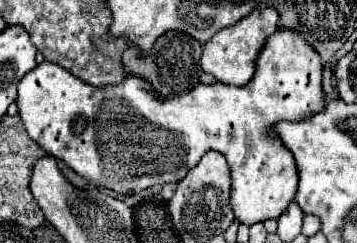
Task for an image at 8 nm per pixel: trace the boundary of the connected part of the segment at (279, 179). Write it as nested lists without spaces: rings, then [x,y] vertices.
[[[279,27],[273,35],[267,37],[263,49],[259,51],[257,55],[257,61],[255,61],[255,75],[253,79],[243,85],[243,87],[233,87],[233,85],[203,85],[199,83],[195,89],[179,95],[179,97],[169,97],[169,99],[159,99],[153,91],[151,91],[151,83],[147,79],[141,79],[137,75],[129,75],[127,81],[123,81],[121,85],[107,85],[105,89],[93,89],[91,85],[85,85],[81,79],[73,77],[67,69],[59,67],[59,65],[51,65],[49,61],[43,61],[41,65],[37,65],[33,71],[29,71],[21,81],[19,81],[19,97],[17,97],[17,105],[19,105],[19,115],[25,123],[25,129],[29,133],[31,139],[37,141],[37,145],[47,151],[49,155],[57,157],[57,159],[63,159],[67,163],[67,167],[71,167],[79,177],[87,179],[87,181],[93,181],[101,187],[107,187],[119,195],[131,195],[131,193],[139,193],[151,185],[165,185],[165,183],[175,183],[175,181],[181,181],[189,169],[193,169],[205,151],[209,149],[215,149],[219,153],[225,155],[229,167],[231,167],[231,207],[235,211],[235,219],[239,223],[245,223],[245,225],[253,225],[253,223],[259,223],[259,221],[267,221],[267,219],[277,219],[285,209],[287,205],[295,199],[297,195],[297,189],[299,189],[299,173],[297,173],[297,167],[295,167],[295,159],[293,159],[293,153],[283,145],[283,141],[277,137],[277,133],[273,131],[273,125],[279,123],[279,121],[301,121],[301,119],[309,119],[317,113],[321,113],[325,109],[325,93],[323,93],[323,61],[319,57],[319,53],[311,47],[309,41],[305,41],[305,37],[299,33],[299,31],[293,31],[293,29],[285,29],[285,27]]]

